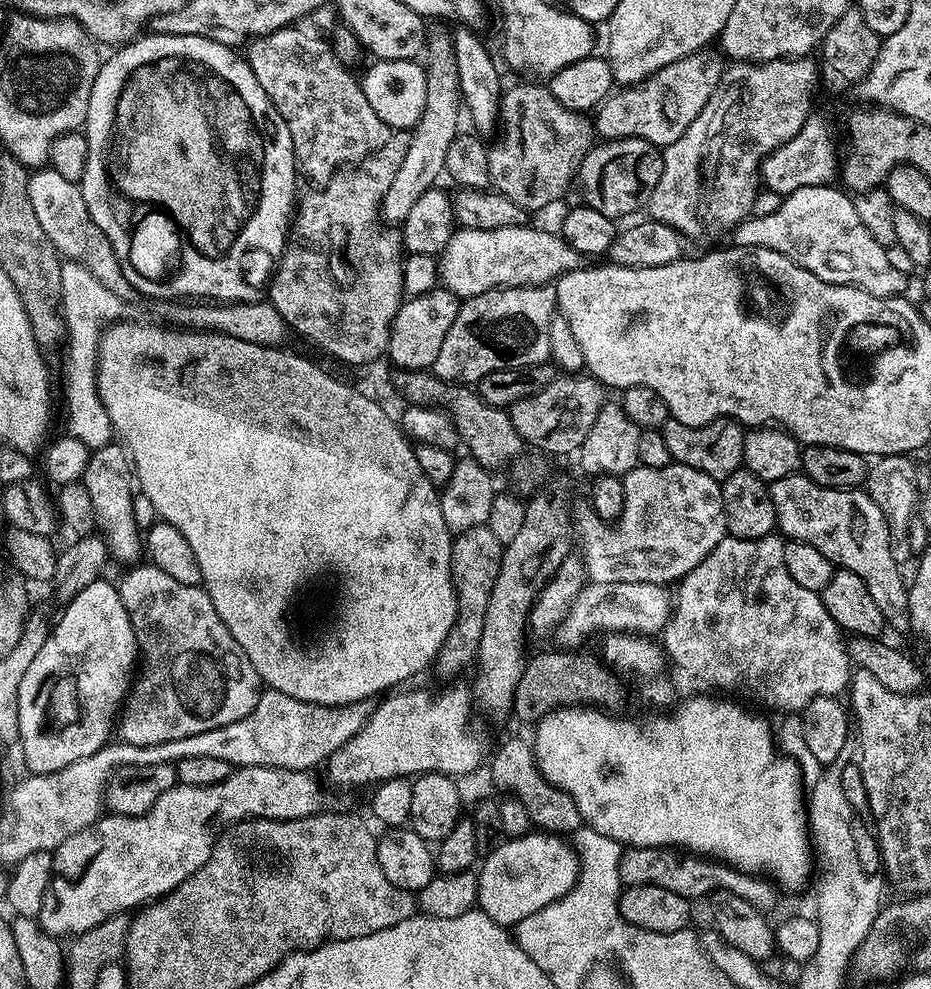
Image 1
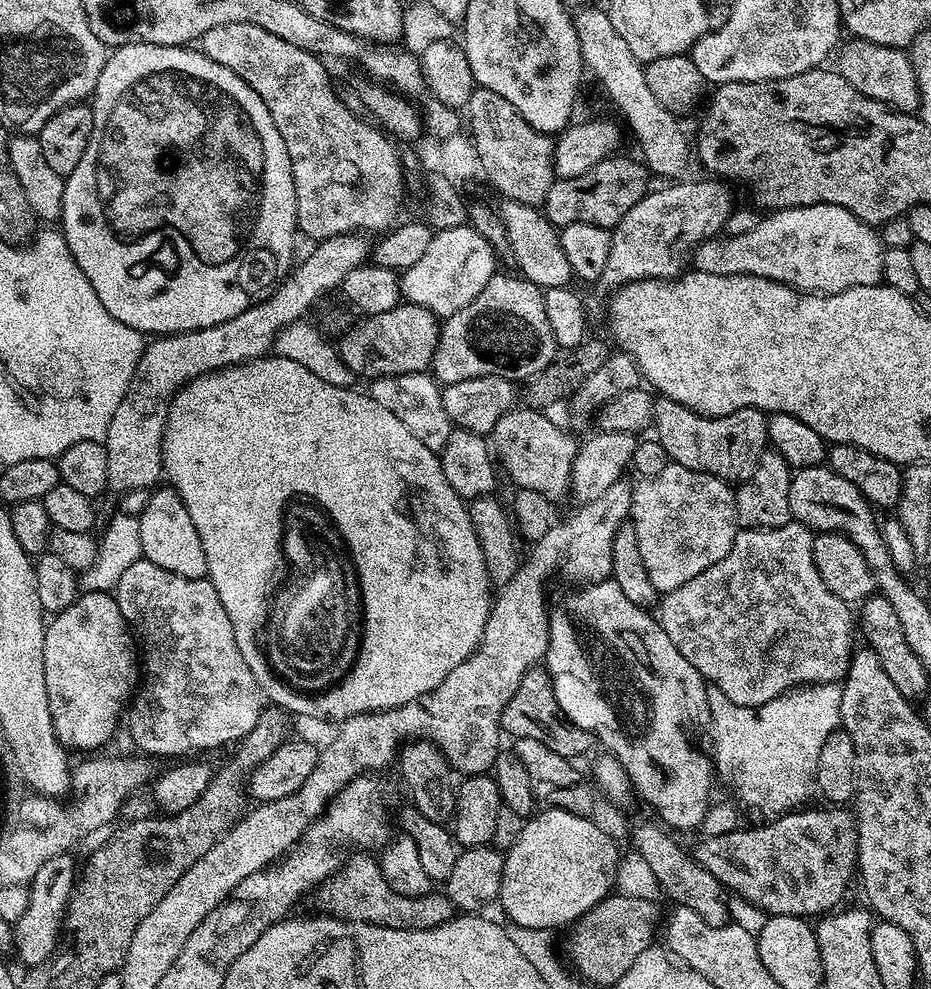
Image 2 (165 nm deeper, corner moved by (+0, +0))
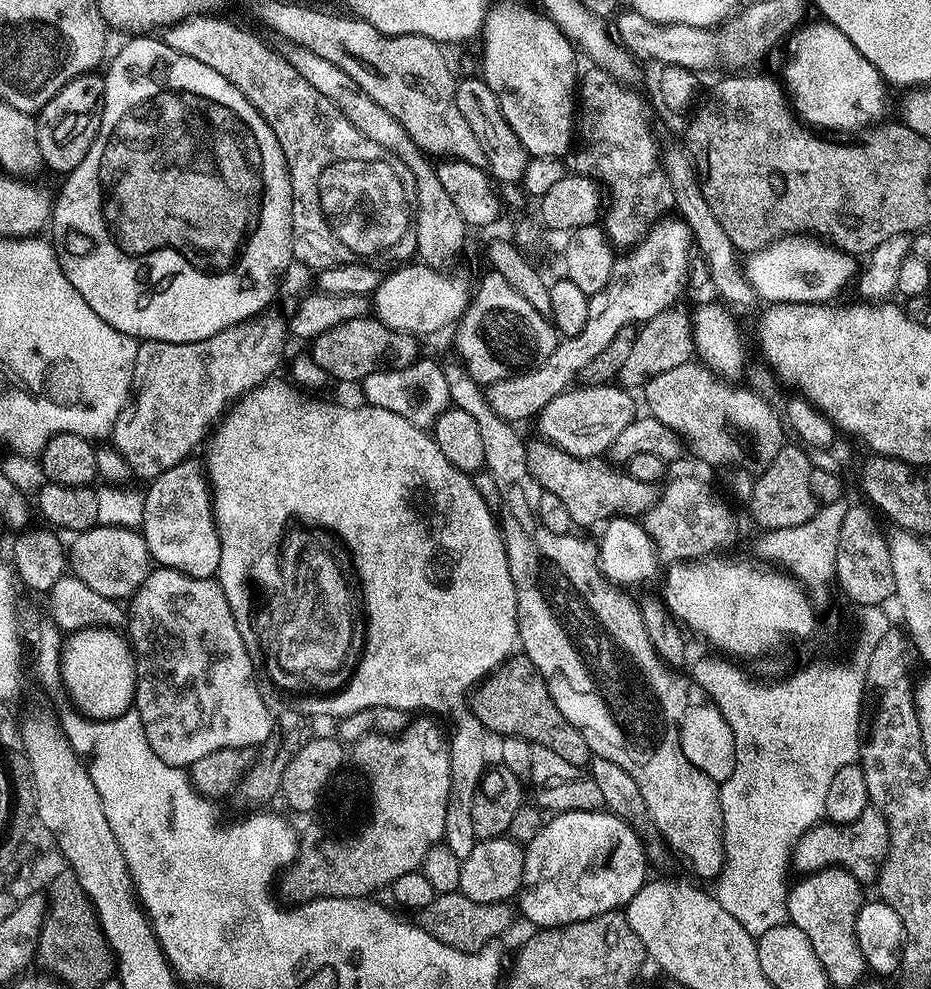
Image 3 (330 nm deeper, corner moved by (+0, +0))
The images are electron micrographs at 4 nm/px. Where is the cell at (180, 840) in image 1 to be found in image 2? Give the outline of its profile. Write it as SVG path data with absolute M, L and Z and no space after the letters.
M65 854L50 858L42 870L30 882L30 906L26 906L26 914L18 918L14 925L14 956L24 963L24 966L41 964L50 958L62 935L64 914L68 911L68 898L78 879L78 864L71 860L71 855Z

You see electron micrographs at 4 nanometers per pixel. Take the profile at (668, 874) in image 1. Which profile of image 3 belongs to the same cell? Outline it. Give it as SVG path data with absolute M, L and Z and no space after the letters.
M874 807L862 810L862 814L854 822L849 824L834 824L821 822L802 837L796 846L794 853L797 861L805 864L805 869L820 872L823 868L835 868L837 866L846 869L861 885L879 877L880 870L884 866L884 860L888 857L888 847L892 845L891 832L888 829L888 819Z

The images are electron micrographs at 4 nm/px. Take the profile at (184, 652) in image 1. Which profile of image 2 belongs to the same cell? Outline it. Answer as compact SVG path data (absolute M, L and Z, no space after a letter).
M140 559L138 562L134 562L134 566L126 566L126 571L122 573L122 578L118 578L114 589L114 597L117 602L117 606L120 608L120 612L125 618L125 622L128 624L129 629L134 633L135 639L140 639L140 648L144 651L144 660L142 656L142 680L144 676L144 685L142 683L135 689L134 695L131 697L130 703L126 708L126 720L128 718L128 732L132 735L132 740L141 748L144 752L149 752L152 756L176 756L172 758L188 758L193 754L200 754L196 752L208 752L211 748L220 748L223 744L230 744L229 746L235 745L244 736L250 734L251 730L254 729L255 723L258 722L259 714L262 709L262 693L258 682L254 678L254 674L250 674L250 666L246 666L246 658L242 658L242 650L238 650L238 642L234 638L234 626L230 626L230 614L226 614L226 606L222 606L222 598L218 598L218 590L214 590L212 581L205 578L202 580L195 580L194 578L182 578L178 574L170 574L170 570L162 570L162 566L154 566L154 562L149 560Z

